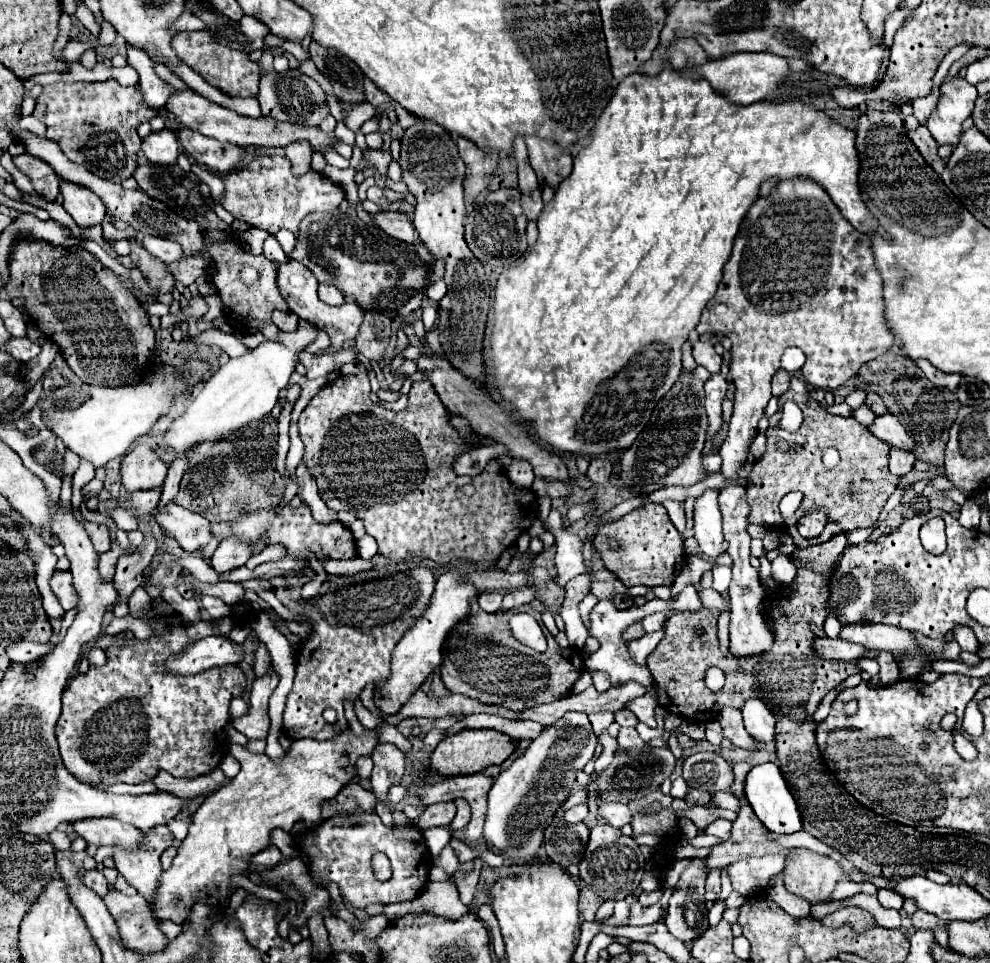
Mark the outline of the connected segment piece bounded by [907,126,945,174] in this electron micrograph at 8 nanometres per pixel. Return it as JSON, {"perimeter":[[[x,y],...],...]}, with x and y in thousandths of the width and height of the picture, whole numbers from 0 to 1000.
{"perimeter":[[[928,131],[924,137],[916,137],[916,143],[924,150],[924,154],[928,156],[928,160],[934,164],[934,168],[946,179],[951,181],[955,170],[953,166],[946,162],[946,150],[942,145],[942,141],[936,137],[936,131]]]}

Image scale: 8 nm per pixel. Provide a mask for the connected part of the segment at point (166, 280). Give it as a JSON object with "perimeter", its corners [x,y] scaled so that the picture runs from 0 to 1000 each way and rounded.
{"perimeter":[[[132,249],[132,255],[134,255],[132,268],[134,268],[134,270],[140,274],[140,278],[151,287],[151,295],[153,295],[155,299],[161,299],[161,307],[173,303],[175,297],[177,297],[177,289],[165,278],[165,274],[159,272],[144,255],[140,255],[138,249]]]}

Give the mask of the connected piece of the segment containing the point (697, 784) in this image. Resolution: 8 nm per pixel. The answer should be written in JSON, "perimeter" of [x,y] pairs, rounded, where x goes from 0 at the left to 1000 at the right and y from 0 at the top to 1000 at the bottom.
{"perimeter":[[[718,781],[718,791],[698,785],[690,791],[690,808],[698,818],[712,820],[712,822],[728,822],[734,820],[740,810],[740,795],[724,781]]]}

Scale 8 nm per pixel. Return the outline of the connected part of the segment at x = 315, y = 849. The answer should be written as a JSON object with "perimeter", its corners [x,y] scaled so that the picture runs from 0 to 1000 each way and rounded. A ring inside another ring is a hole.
{"perimeter":[[[359,843],[351,847],[336,847],[328,852],[322,860],[310,864],[302,883],[316,891],[314,910],[330,912],[344,920],[344,930],[359,943],[369,943],[371,939],[395,939],[417,935],[431,918],[431,908],[435,903],[435,887],[431,883],[427,866],[417,858],[387,858],[381,845]],[[351,849],[353,849],[353,870],[351,870]],[[379,885],[387,885],[395,893],[395,912],[383,916],[377,910],[375,891]]]}

